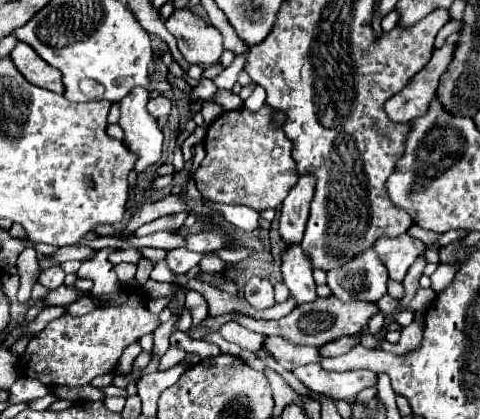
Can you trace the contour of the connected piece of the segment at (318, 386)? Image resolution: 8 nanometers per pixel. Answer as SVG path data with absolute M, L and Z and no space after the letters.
M308 363L294 369L294 375L314 393L326 393L334 399L352 399L362 389L376 385L372 371L324 371L318 363Z

